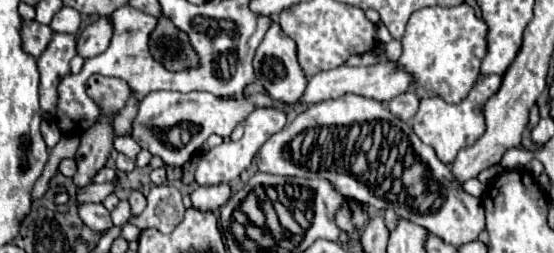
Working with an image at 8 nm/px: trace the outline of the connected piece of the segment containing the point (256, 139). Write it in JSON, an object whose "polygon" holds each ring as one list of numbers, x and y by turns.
{"polygon":[[258,108,254,110,246,122,244,122,244,136,238,142,224,142,212,150,208,150,204,154,204,158,200,160,198,168,196,168,196,182,200,186,212,186,212,184,222,184,222,182,230,182,234,178,238,178,252,162,252,158,256,156,256,152,260,150,260,146,276,132,280,132,286,124,286,114,276,110,276,108]]}

